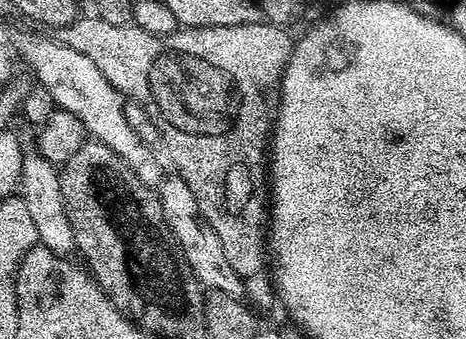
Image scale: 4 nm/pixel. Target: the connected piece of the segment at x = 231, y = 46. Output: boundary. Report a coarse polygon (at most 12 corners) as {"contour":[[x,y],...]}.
{"contour":[[272,22],[189,25],[178,46],[274,91],[290,35]]}

